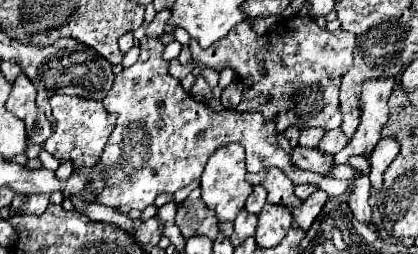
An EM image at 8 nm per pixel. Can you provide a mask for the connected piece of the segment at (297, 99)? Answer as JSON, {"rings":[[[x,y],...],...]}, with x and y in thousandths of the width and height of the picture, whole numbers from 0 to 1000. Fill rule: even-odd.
{"rings":[[[742,63],[684,71],[632,142],[608,134],[598,94],[584,87],[498,189],[478,189],[469,157],[455,157],[459,236],[469,252],[488,252],[507,276],[555,268],[569,291],[584,331],[584,374],[565,429],[622,441],[636,472],[656,472],[665,520],[679,520],[689,496],[713,496],[718,512],[742,496],[794,512],[818,488],[809,346],[818,299],[842,268],[847,189],[847,134],[818,110],[785,126]]]}

